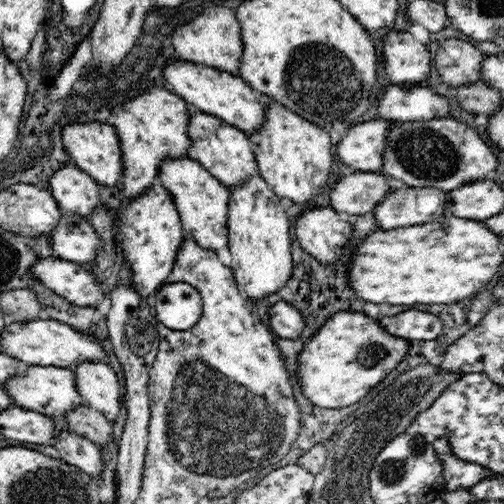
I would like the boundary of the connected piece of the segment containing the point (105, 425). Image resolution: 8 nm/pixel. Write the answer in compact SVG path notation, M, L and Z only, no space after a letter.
M82 406L66 413L68 430L88 438L102 448L114 441L114 425L100 411Z

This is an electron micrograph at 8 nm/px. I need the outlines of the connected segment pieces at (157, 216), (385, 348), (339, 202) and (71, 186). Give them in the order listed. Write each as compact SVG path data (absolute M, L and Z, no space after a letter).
M156 182L137 199L124 203L124 215L117 222L116 246L123 250L123 258L133 270L134 288L142 296L153 296L170 276L179 246L187 237L173 196L160 182Z
M336 312L328 318L328 322L312 336L312 340L302 349L300 366L297 377L301 382L304 397L307 397L315 406L321 408L340 409L362 402L373 388L384 377L396 368L409 356L411 342L388 334L376 320L364 316L360 312Z
M354 171L335 182L330 192L331 208L345 217L372 213L393 190L380 173Z
M64 166L55 172L50 177L49 189L63 213L86 218L100 205L100 184L76 167Z

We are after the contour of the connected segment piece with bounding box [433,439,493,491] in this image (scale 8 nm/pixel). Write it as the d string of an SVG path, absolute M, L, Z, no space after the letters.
M438 439L433 444L438 459L444 463L443 480L447 491L470 490L476 482L493 474L492 470L478 464L469 464L459 460L452 451L448 440Z

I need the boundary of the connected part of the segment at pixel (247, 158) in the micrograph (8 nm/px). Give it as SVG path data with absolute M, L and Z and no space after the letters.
M190 106L189 137L192 141L189 157L198 161L222 185L232 190L259 174L252 143L246 134L222 120Z

